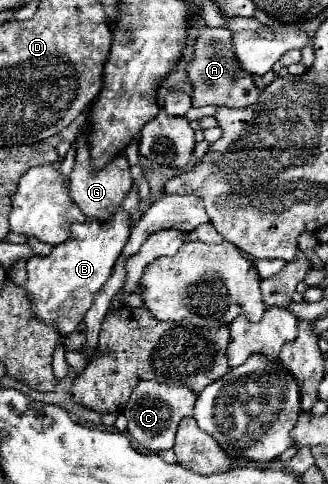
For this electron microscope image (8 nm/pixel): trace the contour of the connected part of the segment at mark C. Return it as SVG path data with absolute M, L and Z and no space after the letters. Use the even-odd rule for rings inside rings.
M142 380L126 402L124 416L128 418L128 434L138 442L140 448L160 452L174 446L174 434L184 416L192 414L196 394L186 384L162 384Z

